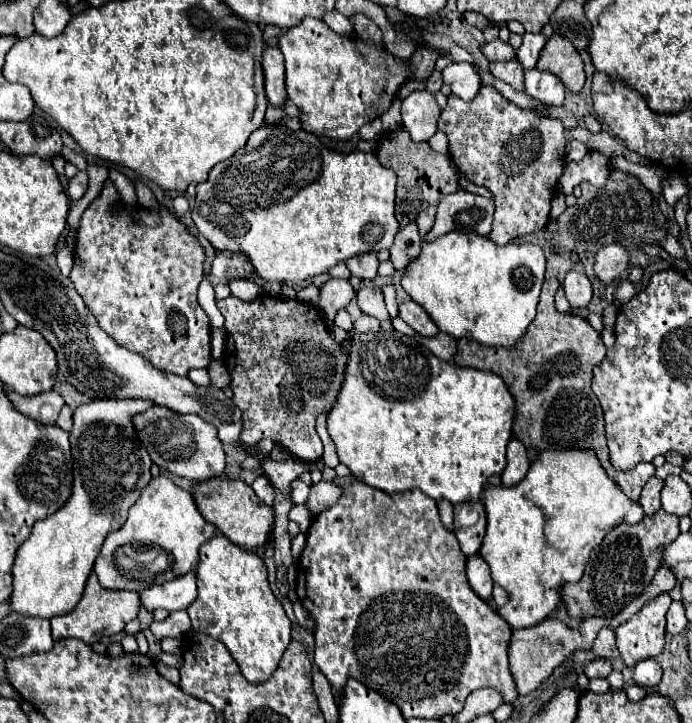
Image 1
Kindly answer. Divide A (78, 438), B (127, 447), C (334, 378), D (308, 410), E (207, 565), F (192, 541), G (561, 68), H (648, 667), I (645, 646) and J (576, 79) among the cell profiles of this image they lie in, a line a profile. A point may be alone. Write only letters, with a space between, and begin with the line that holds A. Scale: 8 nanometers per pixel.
A B
C D
E
F
G J
H
I

